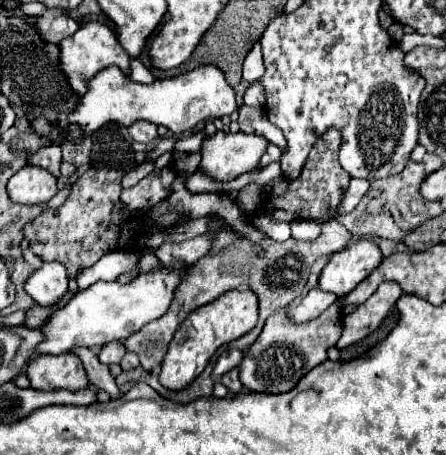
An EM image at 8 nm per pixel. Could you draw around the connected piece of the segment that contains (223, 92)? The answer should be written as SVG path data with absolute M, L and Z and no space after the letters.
M201 65L189 73L169 79L157 79L149 85L131 81L119 67L107 67L89 81L89 91L81 97L81 103L75 107L75 111L59 117L59 127L77 123L85 131L85 135L91 135L109 121L129 127L135 121L143 119L155 125L165 125L175 135L183 135L205 119L231 115L237 109L239 105L233 87L225 81L223 71L215 65Z

